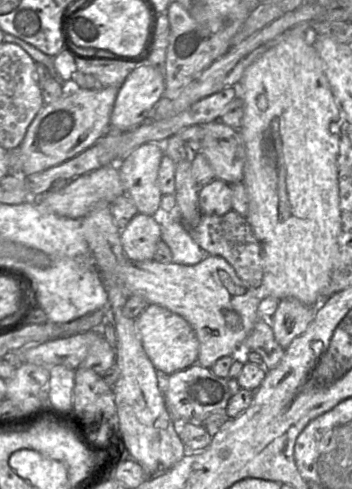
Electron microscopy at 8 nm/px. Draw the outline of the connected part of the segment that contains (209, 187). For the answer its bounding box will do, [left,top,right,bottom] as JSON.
[199,179,232,216]

